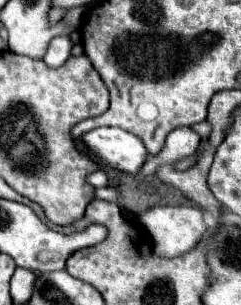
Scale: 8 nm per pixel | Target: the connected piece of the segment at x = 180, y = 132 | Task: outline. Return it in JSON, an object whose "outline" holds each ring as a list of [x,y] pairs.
{"outline":[[[186,125],[176,127],[174,131],[168,133],[164,149],[162,149],[156,157],[146,159],[146,163],[142,165],[140,173],[142,173],[144,177],[146,177],[146,175],[152,175],[158,165],[162,165],[162,163],[174,163],[174,161],[178,161],[178,159],[184,159],[184,157],[192,155],[192,153],[196,151],[198,143],[200,143],[200,135],[198,135],[194,129],[190,129],[190,127],[186,127]]]}

